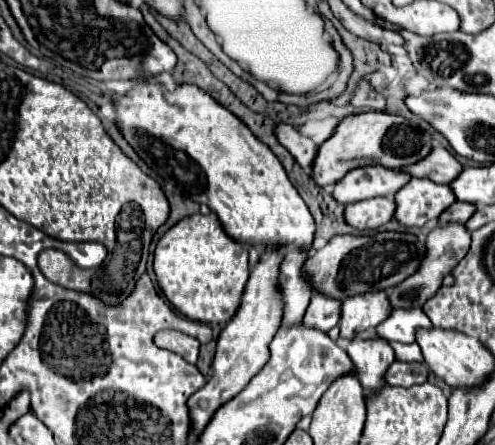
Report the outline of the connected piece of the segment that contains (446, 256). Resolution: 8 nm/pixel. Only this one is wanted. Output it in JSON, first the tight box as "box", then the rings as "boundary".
{"box":[389,224,471,308],"boundary":[[[447,224],[447,226],[437,226],[425,242],[425,258],[421,260],[421,266],[417,268],[417,274],[411,274],[409,278],[405,278],[405,282],[399,282],[397,286],[393,286],[391,294],[389,294],[389,302],[391,308],[421,308],[423,302],[427,302],[429,298],[433,298],[433,294],[437,294],[437,290],[443,286],[443,278],[447,274],[453,272],[453,268],[457,266],[457,262],[467,254],[471,244],[471,234],[465,230],[463,224]]]}

